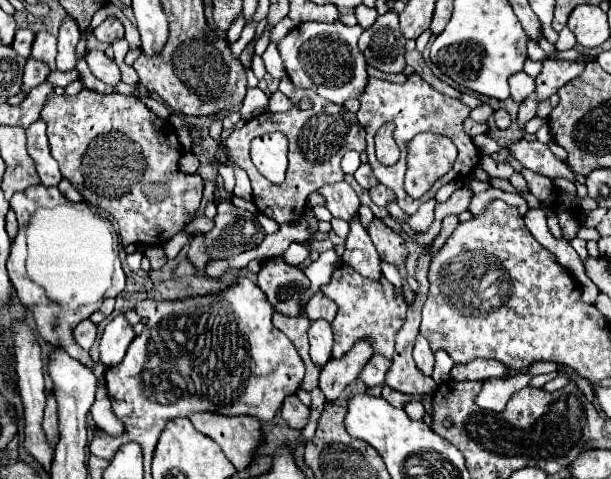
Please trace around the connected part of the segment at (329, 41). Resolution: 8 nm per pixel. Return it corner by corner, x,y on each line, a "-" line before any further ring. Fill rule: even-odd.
325,22
299,24
281,42
277,42
287,76
297,88
313,90
321,98
335,104
343,104
347,98
359,98
367,84
365,56
357,46
361,32
363,28
359,24
353,28
345,24
325,24

